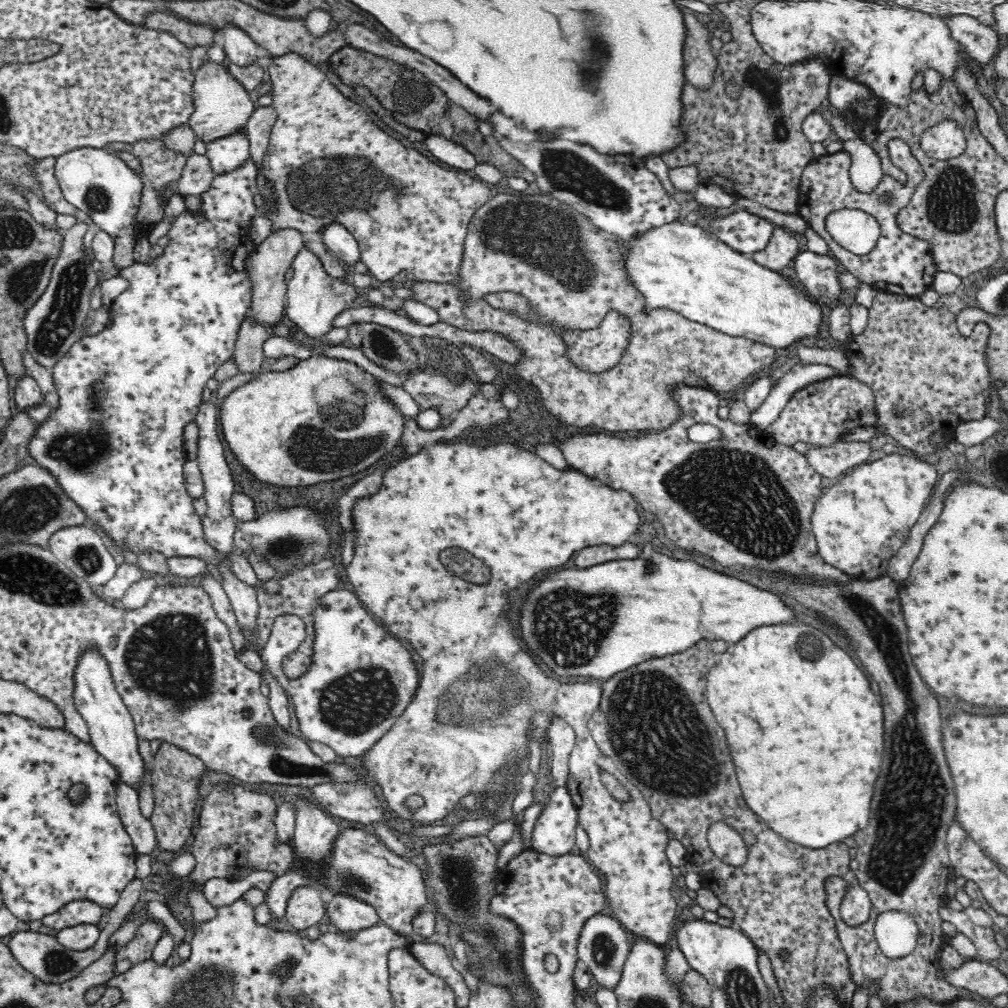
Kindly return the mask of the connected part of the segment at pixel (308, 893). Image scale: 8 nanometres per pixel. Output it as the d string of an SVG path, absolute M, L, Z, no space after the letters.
M302 885L292 891L288 899L286 922L298 932L305 933L310 926L317 926L324 918L326 897L314 886Z

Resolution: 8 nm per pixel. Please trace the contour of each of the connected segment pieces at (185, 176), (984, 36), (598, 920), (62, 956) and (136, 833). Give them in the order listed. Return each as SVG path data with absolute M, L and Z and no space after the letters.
M196 153L190 154L187 156L182 176L172 186L166 185L162 192L157 192L157 198L159 201L165 201L163 206L166 206L168 190L175 190L175 192L183 196L198 196L211 187L211 182L214 177L207 156Z
M967 14L950 16L944 20L950 27L952 37L967 51L979 65L990 65L999 52L999 35L993 27L980 24L975 17Z
M598 915L592 916L584 924L577 946L577 953L580 962L586 963L589 971L594 975L594 980L598 988L607 988L614 991L622 976L624 962L630 954L630 944L628 944L628 933L624 930L614 916Z
M126 899L119 900L114 905L114 908L110 909L109 922L106 928L101 931L98 942L96 942L92 948L88 948L88 950L76 952L75 950L64 948L54 936L37 933L36 931L32 932L23 927L10 935L10 940L7 942L8 950L18 961L18 964L22 965L22 968L25 968L40 980L50 983L61 983L65 980L70 980L78 976L83 968L86 968L89 964L94 963L95 960L103 956L109 948L110 936L118 930L117 928L122 918L124 918L128 912L134 910L136 904L137 902L128 902Z
M120 781L117 784L116 802L119 817L131 836L137 855L150 855L157 844L156 833L153 824L140 810L138 792Z

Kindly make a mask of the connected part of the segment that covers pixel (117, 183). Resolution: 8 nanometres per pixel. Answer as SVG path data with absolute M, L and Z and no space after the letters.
M76 148L70 152L56 157L56 179L60 183L60 190L63 192L65 199L90 216L93 224L98 226L100 231L108 234L114 241L114 256L111 264L120 269L126 269L135 263L133 258L133 248L137 240L134 234L136 225L136 213L140 204L142 204L142 194L144 186L148 185L147 179L143 173L130 167L124 160L117 155L109 154L101 148Z

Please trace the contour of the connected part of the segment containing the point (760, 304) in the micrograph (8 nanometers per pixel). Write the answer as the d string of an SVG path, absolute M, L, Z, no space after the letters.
M674 221L664 224L660 228L652 228L638 241L626 244L632 248L632 252L625 257L625 260L628 258L629 276L634 287L638 287L640 294L645 297L645 314L656 308L670 308L710 329L783 349L806 338L816 338L824 330L827 307L812 299L808 292L804 292L794 283L794 280L782 276L778 270L757 264L750 256L729 248L725 242L712 238L695 223Z

